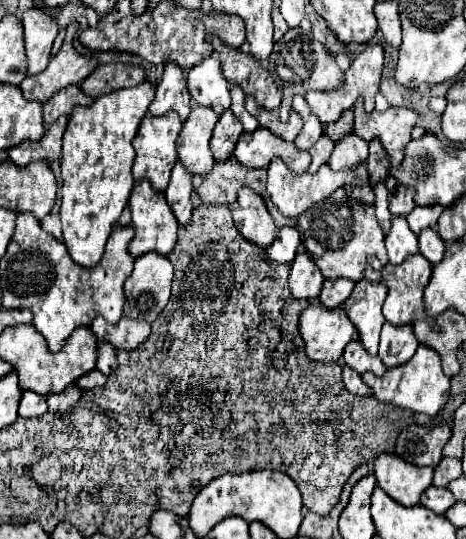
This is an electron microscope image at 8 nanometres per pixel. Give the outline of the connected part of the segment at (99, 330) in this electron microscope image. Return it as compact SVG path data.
M96 317L90 329L98 339L106 339L116 349L128 349L128 351L136 349L150 335L148 321L134 321L128 317L122 317L116 325L110 325L104 317Z

